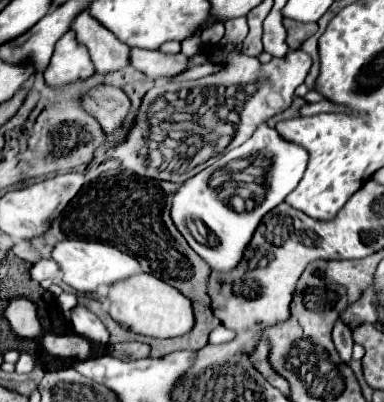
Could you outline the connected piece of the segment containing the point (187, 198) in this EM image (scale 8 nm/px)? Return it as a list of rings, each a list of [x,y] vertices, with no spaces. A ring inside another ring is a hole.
[[[261,125],[249,141],[223,155],[215,167],[207,167],[181,185],[173,195],[171,217],[189,247],[211,267],[211,271],[233,271],[239,265],[239,259],[243,259],[243,251],[263,215],[283,203],[299,185],[303,171],[307,169],[307,159],[309,155],[303,147],[283,141],[275,129]],[[235,195],[245,201],[243,213],[237,213],[225,203]]]

